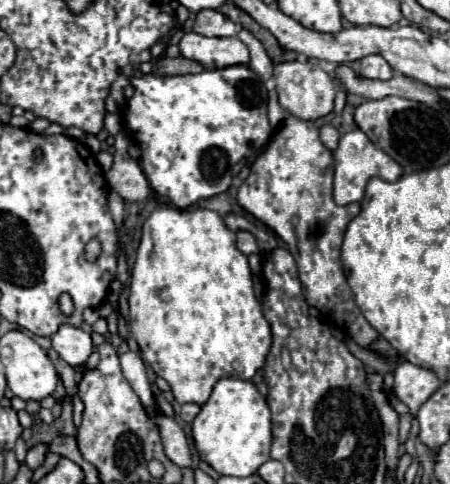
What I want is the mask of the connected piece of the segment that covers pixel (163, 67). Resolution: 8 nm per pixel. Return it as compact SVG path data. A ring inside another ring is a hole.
M164 57L162 61L154 63L156 75L188 75L188 73L200 73L200 71L204 71L204 67L198 61L190 61L184 57L178 57L178 59Z

